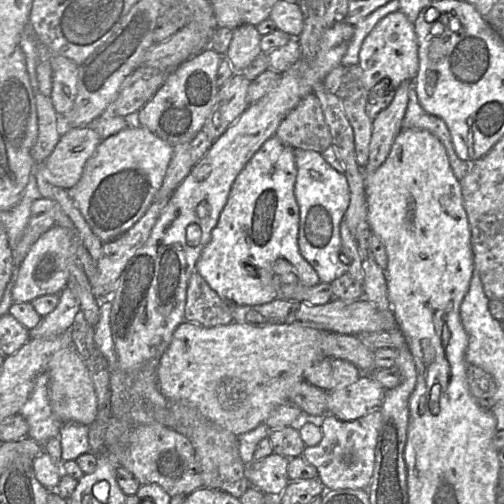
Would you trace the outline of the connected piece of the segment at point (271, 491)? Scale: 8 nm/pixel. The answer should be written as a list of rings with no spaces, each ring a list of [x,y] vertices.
[[[274,452],[262,459],[245,465],[250,486],[262,491],[267,497],[279,497],[287,484],[289,458]]]

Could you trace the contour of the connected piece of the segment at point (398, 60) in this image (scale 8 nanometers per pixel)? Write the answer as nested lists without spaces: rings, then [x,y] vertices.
[[[400,10],[389,13],[375,25],[375,27],[366,36],[366,38],[364,39],[362,43],[362,46],[359,52],[359,66],[361,67],[363,71],[363,85],[367,89],[368,92],[370,92],[371,89],[383,79],[389,79],[391,82],[391,86],[393,88],[397,88],[403,81],[413,81],[413,86],[414,86],[414,78],[416,77],[417,70],[418,70],[418,61],[419,61],[418,60],[418,44],[417,44],[417,38],[415,34],[414,23],[409,21],[407,16],[404,13],[402,13]]]

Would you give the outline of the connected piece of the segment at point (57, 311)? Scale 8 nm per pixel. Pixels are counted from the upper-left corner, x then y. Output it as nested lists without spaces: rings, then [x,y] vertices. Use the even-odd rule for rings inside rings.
[[[65,287],[55,309],[41,318],[39,325],[30,331],[30,337],[48,339],[69,332],[80,310],[77,296]]]

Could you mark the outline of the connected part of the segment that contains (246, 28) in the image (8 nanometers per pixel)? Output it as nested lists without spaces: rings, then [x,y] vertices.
[[[244,24],[233,30],[233,37],[225,56],[235,73],[240,73],[262,53],[257,26]]]

